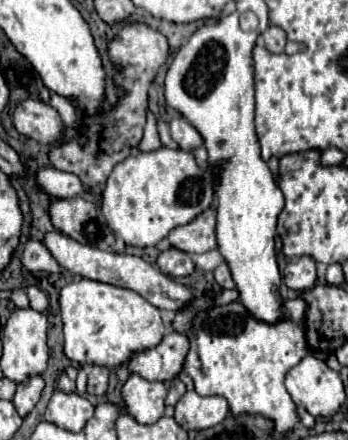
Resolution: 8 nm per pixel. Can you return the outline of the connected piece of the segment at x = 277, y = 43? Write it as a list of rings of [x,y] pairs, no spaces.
[[[270,25],[264,33],[264,43],[266,43],[266,49],[270,53],[284,53],[284,45],[286,45],[286,33],[284,29],[276,27],[276,25]]]

